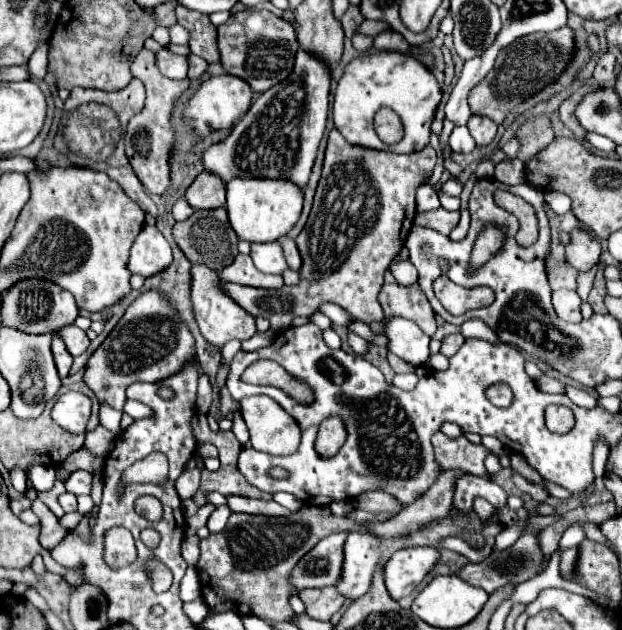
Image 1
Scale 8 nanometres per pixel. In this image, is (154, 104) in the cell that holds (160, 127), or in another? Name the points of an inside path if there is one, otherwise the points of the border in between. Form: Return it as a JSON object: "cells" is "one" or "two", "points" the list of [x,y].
{"cells":"one","points":[[151,118]]}

